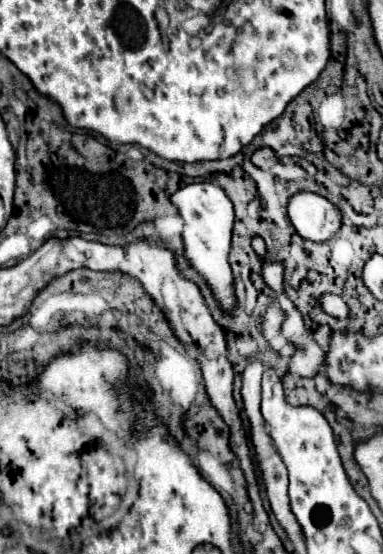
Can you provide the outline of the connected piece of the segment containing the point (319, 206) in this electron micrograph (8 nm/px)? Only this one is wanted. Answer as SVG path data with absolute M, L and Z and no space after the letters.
M298 192L292 196L288 216L296 232L312 242L326 242L342 226L340 210L330 200L312 192Z

